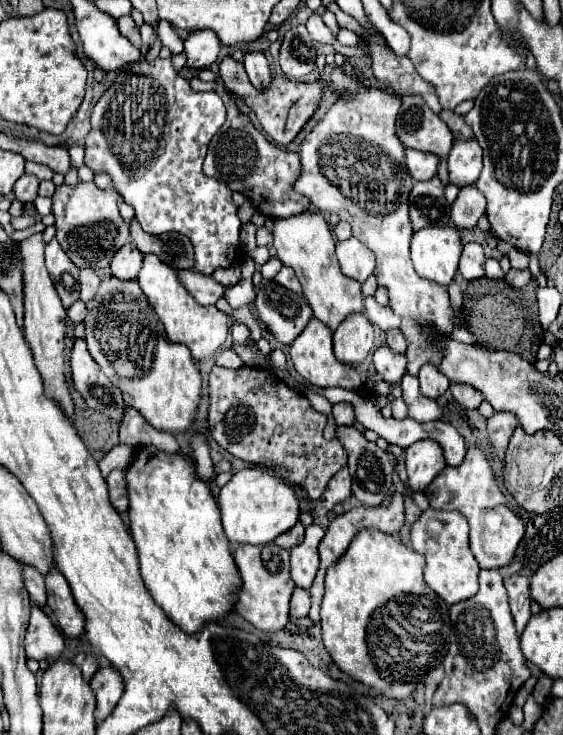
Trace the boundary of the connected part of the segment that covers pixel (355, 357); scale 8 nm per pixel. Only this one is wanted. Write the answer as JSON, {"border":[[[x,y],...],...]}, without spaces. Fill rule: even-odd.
{"border":[[[351,313],[333,331],[333,351],[337,361],[359,365],[365,361],[373,347],[373,325],[365,313]]]}

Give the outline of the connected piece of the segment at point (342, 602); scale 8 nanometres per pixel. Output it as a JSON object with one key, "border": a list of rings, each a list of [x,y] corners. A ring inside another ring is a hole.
{"border":[[[363,529],[363,531],[359,531],[359,535],[353,537],[351,545],[341,555],[339,563],[335,563],[335,567],[327,569],[327,575],[325,575],[325,597],[323,597],[323,605],[321,605],[321,625],[323,625],[325,649],[341,671],[345,671],[347,675],[355,677],[357,681],[377,689],[385,697],[393,697],[393,699],[409,697],[415,691],[417,683],[421,683],[429,675],[431,669],[439,667],[443,663],[445,655],[447,655],[447,647],[449,647],[449,605],[423,581],[423,567],[425,567],[425,559],[419,553],[415,553],[413,549],[405,547],[393,535],[387,535],[379,529]]]}

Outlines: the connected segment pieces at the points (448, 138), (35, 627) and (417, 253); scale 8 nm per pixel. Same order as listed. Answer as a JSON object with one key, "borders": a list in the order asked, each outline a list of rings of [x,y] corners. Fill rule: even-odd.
{"borders":[[[[403,95],[401,109],[397,117],[397,135],[401,143],[409,149],[427,151],[439,157],[447,157],[453,147],[453,133],[435,115],[423,97],[419,95]]],[[[33,605],[29,627],[25,633],[25,653],[31,659],[45,661],[45,659],[57,659],[63,651],[63,637],[57,631],[57,627],[51,623],[51,619]]],[[[423,227],[413,233],[411,261],[415,271],[439,285],[449,285],[461,257],[461,231],[457,227]]]]}

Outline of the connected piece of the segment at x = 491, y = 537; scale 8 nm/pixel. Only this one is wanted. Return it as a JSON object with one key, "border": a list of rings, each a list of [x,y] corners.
{"border":[[[477,447],[467,449],[465,461],[459,467],[447,465],[431,487],[425,489],[425,495],[433,509],[457,509],[465,515],[471,527],[471,551],[481,569],[499,569],[511,563],[517,545],[525,535],[525,523],[507,507],[507,499],[495,483],[493,469]]]}

